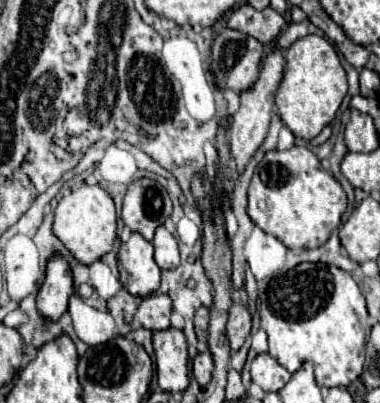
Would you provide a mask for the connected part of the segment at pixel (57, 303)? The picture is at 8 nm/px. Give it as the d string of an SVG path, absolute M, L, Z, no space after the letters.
M54 255L46 267L46 279L38 291L36 307L48 319L58 319L68 309L68 297L74 293L72 271L62 255Z

